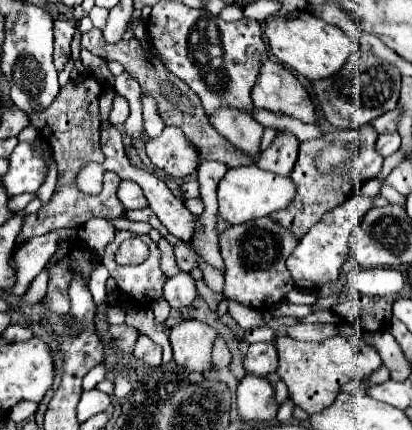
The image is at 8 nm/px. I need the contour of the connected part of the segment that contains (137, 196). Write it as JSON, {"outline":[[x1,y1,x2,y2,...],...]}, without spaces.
{"outline":[[121,181,117,197,125,209,145,209,147,207,147,199,145,199,141,187,133,181]]}

